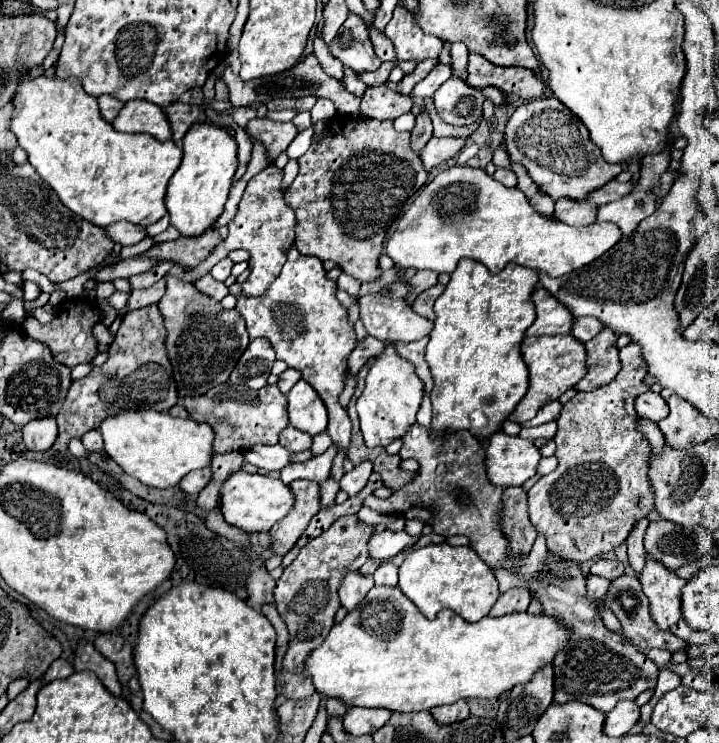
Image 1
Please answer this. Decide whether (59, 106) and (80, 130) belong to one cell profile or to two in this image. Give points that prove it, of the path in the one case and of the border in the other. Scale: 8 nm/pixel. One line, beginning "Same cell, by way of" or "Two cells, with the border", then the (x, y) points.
Same cell, by way of (64, 122)

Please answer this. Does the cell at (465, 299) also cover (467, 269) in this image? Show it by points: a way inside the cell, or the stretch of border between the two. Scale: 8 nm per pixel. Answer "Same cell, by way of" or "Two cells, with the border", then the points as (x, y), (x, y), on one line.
Same cell, by way of (461, 271)

